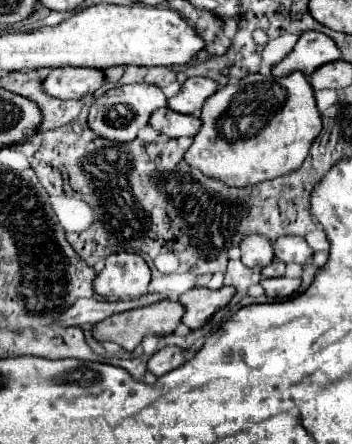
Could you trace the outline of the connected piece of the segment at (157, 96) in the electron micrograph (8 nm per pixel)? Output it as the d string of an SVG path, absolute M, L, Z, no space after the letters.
M118 85L110 89L110 93L98 97L88 113L88 127L94 131L94 135L110 141L132 141L136 133L148 125L148 119L152 111L166 105L164 93L156 85Z

